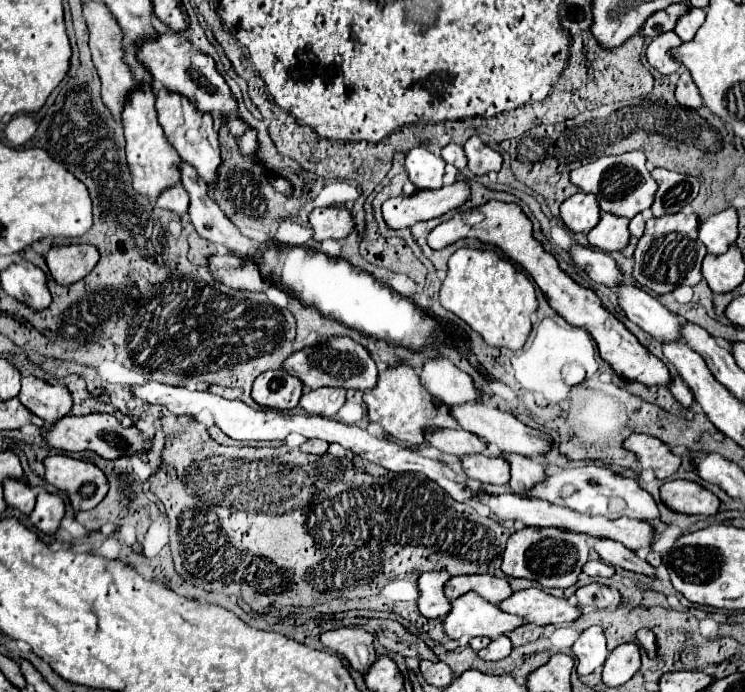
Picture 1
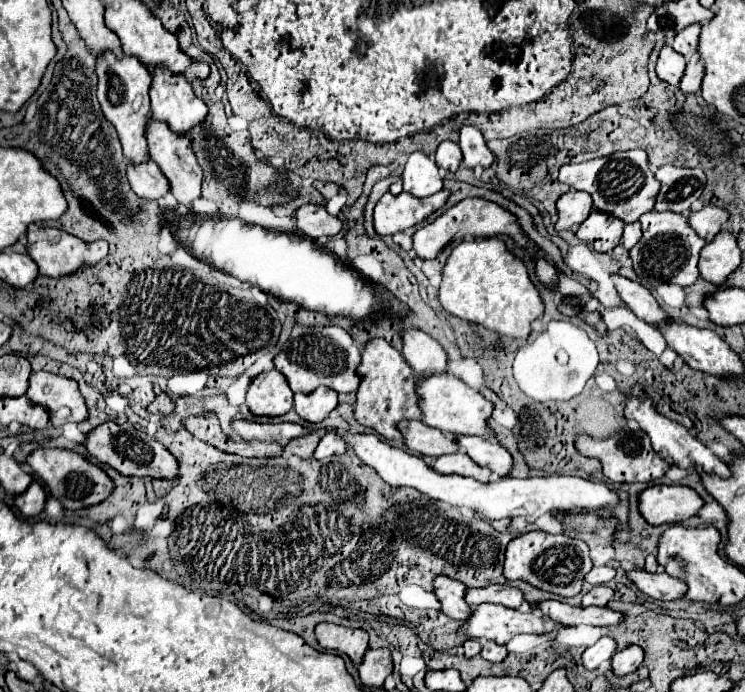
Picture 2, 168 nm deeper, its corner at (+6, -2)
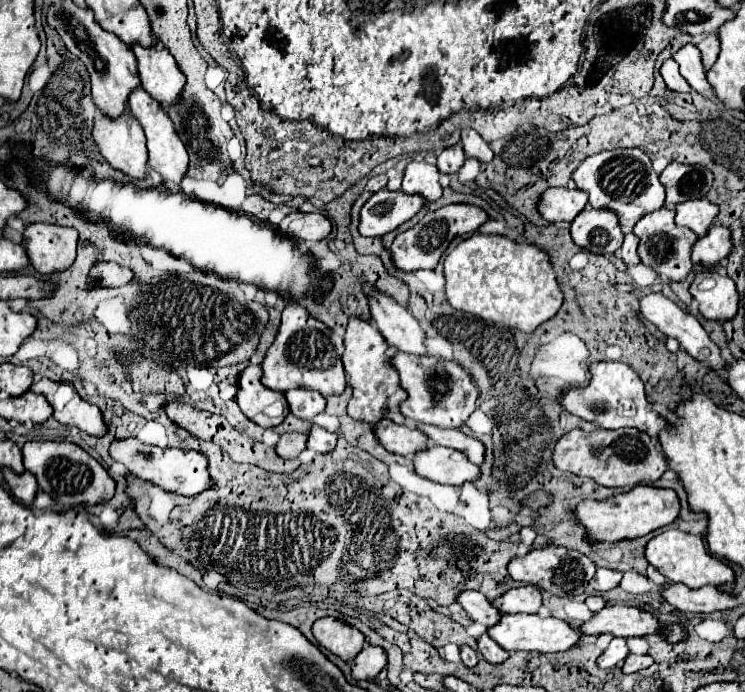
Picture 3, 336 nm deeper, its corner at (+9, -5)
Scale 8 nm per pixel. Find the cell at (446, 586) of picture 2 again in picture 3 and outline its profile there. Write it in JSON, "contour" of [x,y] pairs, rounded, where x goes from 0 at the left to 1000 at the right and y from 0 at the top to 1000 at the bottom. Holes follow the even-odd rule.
{"contour":[[[626,853],[626,855],[617,858],[615,873],[623,876],[623,882],[628,884],[628,890],[631,890],[636,899],[642,899],[642,902],[647,902],[647,905],[652,905],[652,908],[663,905],[663,902],[668,899],[668,890],[674,890],[674,887],[668,884],[668,879],[663,879],[663,873],[660,873],[647,855]]]}

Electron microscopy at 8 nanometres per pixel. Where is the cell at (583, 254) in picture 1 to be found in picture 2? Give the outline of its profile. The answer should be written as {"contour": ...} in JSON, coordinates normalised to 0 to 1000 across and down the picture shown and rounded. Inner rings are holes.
{"contour":[[[823,395],[820,397],[820,406],[826,409],[826,418],[831,423],[831,429],[842,438],[842,444],[863,464],[868,467],[885,467],[885,464],[893,464],[898,461],[898,455],[882,441],[879,429],[871,423],[871,418],[866,418],[863,412],[858,409],[850,409],[844,406],[842,400],[836,397],[828,397]]]}

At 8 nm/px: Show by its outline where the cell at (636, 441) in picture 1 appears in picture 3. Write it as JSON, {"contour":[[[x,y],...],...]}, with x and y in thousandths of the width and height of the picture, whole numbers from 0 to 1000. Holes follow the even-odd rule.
{"contour":[[[770,618],[760,624],[757,633],[749,633],[741,668],[754,682],[768,682],[773,688],[787,688],[805,702],[856,702],[872,699],[883,694],[894,679],[894,662],[883,642],[854,618],[832,618],[832,621],[797,621],[784,624],[781,618]]]}

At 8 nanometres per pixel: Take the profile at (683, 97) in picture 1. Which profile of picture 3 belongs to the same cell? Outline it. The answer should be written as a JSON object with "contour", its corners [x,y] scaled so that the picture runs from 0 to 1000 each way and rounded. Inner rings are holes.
{"contour":[[[950,49],[950,52],[945,52],[945,55],[937,61],[937,72],[942,75],[942,90],[945,90],[945,95],[953,98],[953,95],[961,90],[964,75],[966,75],[966,69],[964,69],[964,49]]]}

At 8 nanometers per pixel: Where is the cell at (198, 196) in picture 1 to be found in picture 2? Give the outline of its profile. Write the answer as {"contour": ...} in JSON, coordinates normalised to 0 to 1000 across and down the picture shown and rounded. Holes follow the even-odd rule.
{"contour":[[[200,175],[197,204],[200,204],[200,224],[203,224],[203,230],[213,238],[213,244],[219,247],[219,253],[230,264],[230,279],[238,285],[238,290],[243,296],[248,296],[254,302],[254,308],[259,308],[259,290],[270,285],[270,256],[272,256],[272,247],[270,247],[270,241],[267,241],[267,236],[262,230],[262,221],[256,215],[254,201],[230,192],[221,178]]]}

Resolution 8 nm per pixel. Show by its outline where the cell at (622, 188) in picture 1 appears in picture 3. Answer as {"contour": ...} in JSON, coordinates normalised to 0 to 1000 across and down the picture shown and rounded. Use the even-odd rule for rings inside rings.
{"contour":[[[830,214],[797,223],[773,243],[768,257],[773,272],[792,280],[792,298],[824,303],[838,332],[846,332],[864,309],[878,306],[891,295],[891,272],[883,251],[875,246],[872,228],[859,214]]]}

